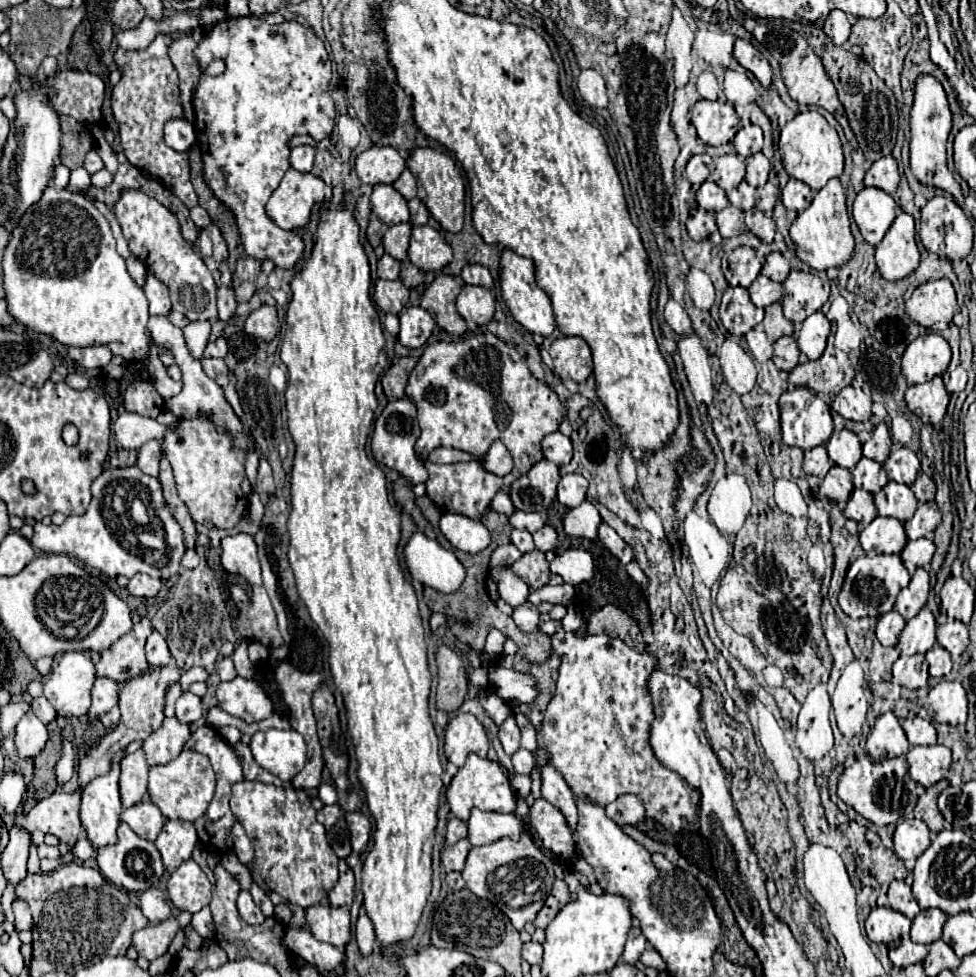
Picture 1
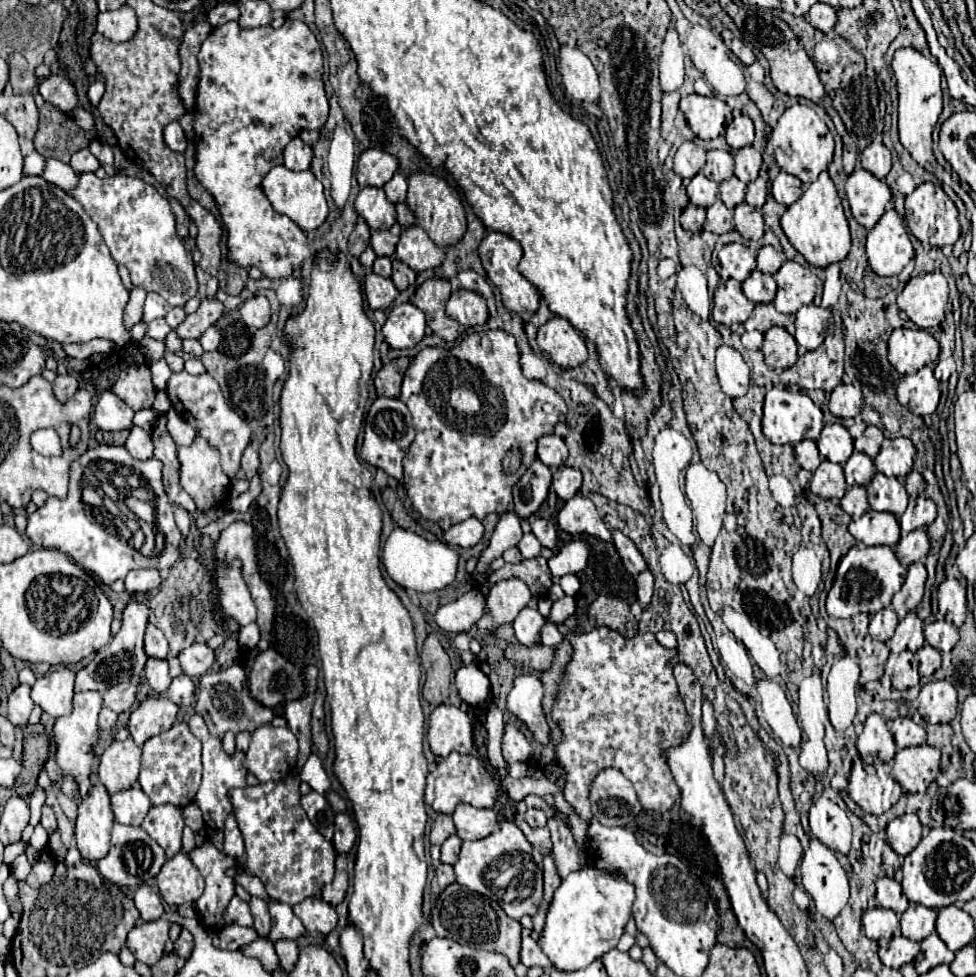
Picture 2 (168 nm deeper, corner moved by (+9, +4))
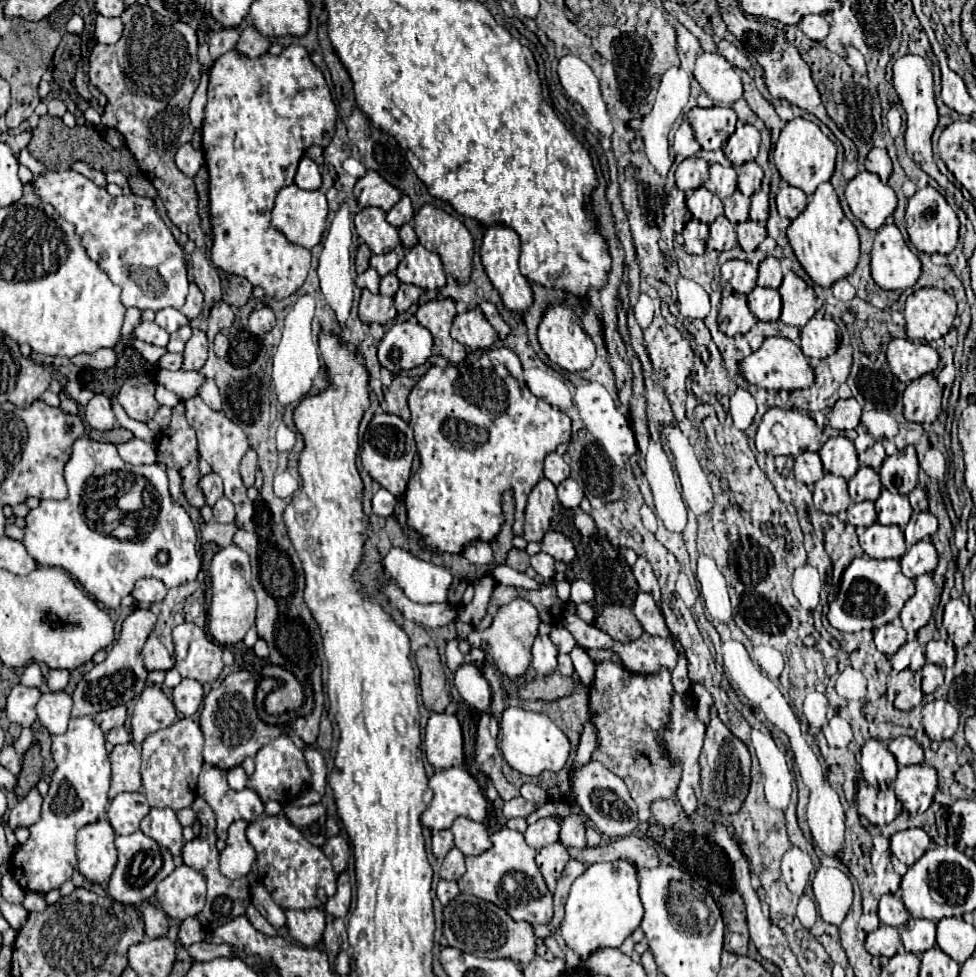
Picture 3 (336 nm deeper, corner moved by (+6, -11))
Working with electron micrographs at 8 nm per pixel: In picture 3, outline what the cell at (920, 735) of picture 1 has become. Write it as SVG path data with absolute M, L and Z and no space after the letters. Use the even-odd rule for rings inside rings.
M899 736L899 738L891 740L889 742L889 750L895 756L899 768L923 762L923 750L921 750L921 746L913 738L909 738L909 736Z

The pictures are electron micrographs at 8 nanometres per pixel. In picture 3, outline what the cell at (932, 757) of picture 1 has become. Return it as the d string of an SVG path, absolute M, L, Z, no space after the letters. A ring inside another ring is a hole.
M927 764L905 766L893 783L894 791L903 804L903 808L911 814L923 814L937 792L937 772Z

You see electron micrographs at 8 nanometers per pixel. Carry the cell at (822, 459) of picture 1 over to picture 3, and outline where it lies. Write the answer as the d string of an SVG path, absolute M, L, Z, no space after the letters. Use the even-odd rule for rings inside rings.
M803 452L801 456L797 456L793 472L795 472L795 478L807 486L813 486L825 474L817 452Z

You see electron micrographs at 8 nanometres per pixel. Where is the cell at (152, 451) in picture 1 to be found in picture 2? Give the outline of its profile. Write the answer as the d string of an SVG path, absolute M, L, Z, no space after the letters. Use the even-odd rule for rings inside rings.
M134 427L126 439L126 445L128 453L132 457L136 457L138 461L146 461L146 459L152 459L152 439L150 435L140 429L140 427Z

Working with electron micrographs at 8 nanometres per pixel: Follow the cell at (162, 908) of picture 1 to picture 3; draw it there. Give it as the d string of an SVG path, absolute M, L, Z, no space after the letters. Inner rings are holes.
M157 906L143 908L143 920L145 920L145 934L149 938L161 938L169 930L167 914L161 908L157 908Z

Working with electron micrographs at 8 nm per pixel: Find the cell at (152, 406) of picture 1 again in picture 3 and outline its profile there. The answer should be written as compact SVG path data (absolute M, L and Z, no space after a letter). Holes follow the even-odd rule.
M149 376L129 378L121 386L117 400L133 420L141 422L149 422L153 414L161 408L155 400L155 382Z

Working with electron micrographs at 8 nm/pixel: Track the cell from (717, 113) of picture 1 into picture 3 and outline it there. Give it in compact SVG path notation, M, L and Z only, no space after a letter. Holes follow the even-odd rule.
M691 108L687 114L695 138L703 150L717 150L735 132L737 114L733 108Z

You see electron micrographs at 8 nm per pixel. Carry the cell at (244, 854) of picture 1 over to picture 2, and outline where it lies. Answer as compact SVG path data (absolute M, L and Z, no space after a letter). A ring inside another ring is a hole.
M230 815L226 819L226 829L224 829L224 853L230 859L240 859L244 855L244 841L242 841L242 833L238 829L238 823L234 819L234 815Z

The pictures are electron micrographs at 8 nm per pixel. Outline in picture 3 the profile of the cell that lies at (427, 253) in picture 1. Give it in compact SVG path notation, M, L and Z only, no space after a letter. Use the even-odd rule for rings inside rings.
M421 244L407 250L395 274L401 282L415 284L423 290L441 290L445 286L445 270L441 258L425 250Z

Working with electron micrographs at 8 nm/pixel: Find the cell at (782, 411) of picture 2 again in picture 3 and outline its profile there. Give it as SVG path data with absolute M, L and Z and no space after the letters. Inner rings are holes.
M771 408L763 416L763 422L759 424L755 444L759 452L767 452L771 456L793 456L797 458L799 454L811 450L817 452L821 448L821 430L817 428L815 420L809 418L807 414L801 414L799 410L789 410L783 412L781 408Z

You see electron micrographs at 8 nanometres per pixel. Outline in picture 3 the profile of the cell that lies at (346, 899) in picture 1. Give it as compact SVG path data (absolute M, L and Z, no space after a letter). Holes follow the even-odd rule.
M343 872L337 878L337 894L325 904L325 912L329 916L343 918L349 912L349 904L351 904L351 884L349 884L349 876Z

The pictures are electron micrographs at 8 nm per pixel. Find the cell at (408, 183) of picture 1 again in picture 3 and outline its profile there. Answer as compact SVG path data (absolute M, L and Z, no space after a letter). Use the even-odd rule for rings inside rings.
M401 196L401 200L387 212L387 222L393 224L395 228L401 228L403 224L413 220L413 208L411 208L411 200L407 196Z

